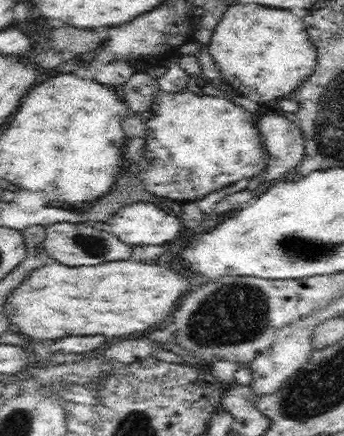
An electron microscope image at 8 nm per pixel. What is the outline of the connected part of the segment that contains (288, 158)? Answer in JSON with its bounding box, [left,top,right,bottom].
[256,114,304,178]

